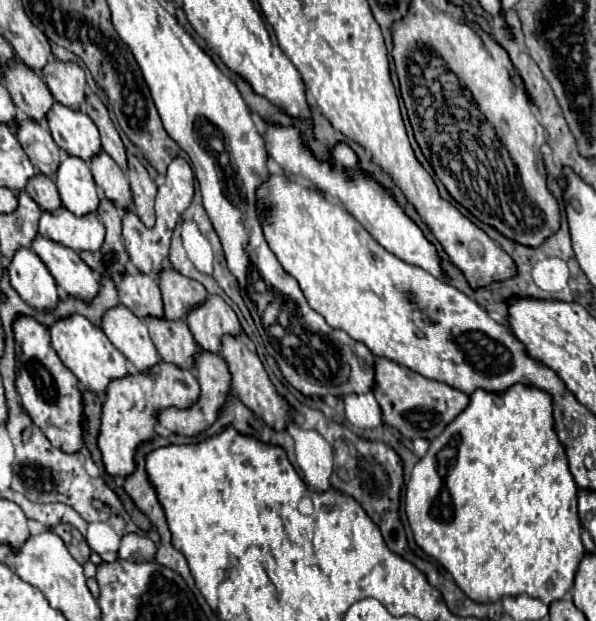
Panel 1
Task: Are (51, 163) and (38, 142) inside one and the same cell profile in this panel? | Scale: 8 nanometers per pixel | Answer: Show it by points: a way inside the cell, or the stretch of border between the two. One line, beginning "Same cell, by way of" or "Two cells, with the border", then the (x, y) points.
Same cell, by way of (42, 153)

